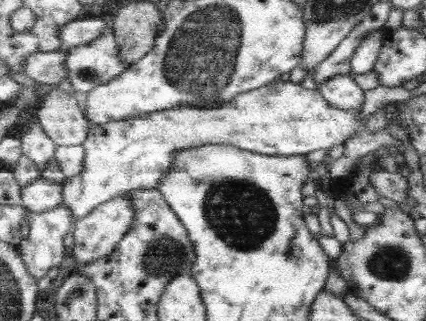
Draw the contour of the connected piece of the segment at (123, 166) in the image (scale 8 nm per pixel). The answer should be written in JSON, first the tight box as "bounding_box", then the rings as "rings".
{"bounding_box":[62,79,367,223],"rings":[[[279,79],[265,87],[236,95],[231,101],[215,104],[211,109],[182,105],[167,111],[145,114],[140,118],[95,125],[90,128],[89,135],[83,143],[86,149],[83,171],[79,175],[66,178],[62,184],[64,203],[74,215],[75,223],[78,219],[89,216],[98,205],[105,204],[122,193],[158,188],[162,178],[170,174],[176,153],[180,149],[220,143],[267,156],[307,156],[312,151],[328,150],[339,143],[344,144],[355,133],[366,132],[367,122],[367,118],[363,118],[363,107],[349,111],[333,108],[318,88],[305,89],[299,83]]]}

